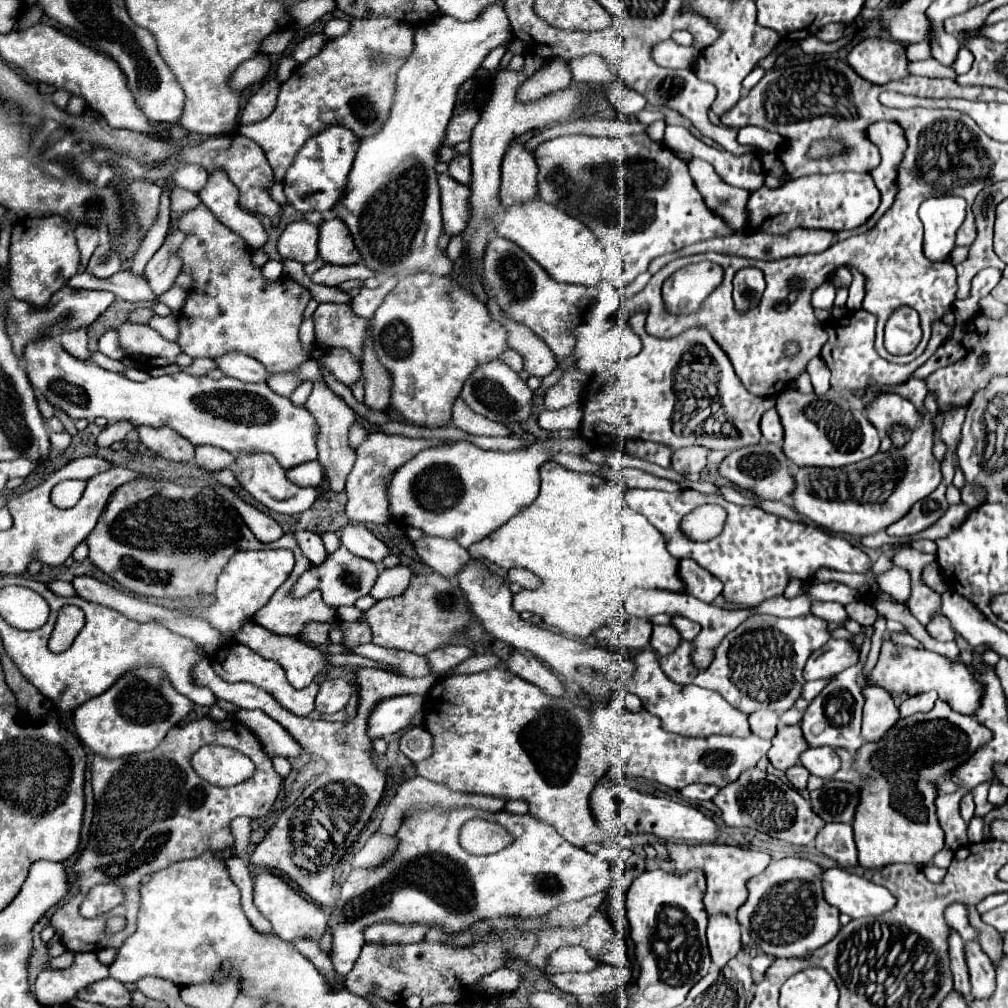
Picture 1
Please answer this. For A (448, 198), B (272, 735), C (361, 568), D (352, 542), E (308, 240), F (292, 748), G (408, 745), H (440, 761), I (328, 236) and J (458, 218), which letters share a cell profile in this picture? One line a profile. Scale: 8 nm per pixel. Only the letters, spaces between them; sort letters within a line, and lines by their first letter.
A J
B F
C
D
E
G
H
I

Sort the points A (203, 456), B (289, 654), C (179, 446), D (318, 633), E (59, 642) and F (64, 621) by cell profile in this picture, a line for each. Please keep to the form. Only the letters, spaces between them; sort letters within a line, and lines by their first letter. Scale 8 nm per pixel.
A
B
C
D
E F

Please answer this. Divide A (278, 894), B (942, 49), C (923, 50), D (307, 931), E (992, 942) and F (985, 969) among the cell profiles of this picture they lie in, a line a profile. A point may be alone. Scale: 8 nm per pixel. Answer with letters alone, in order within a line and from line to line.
A D
B
C
E
F

